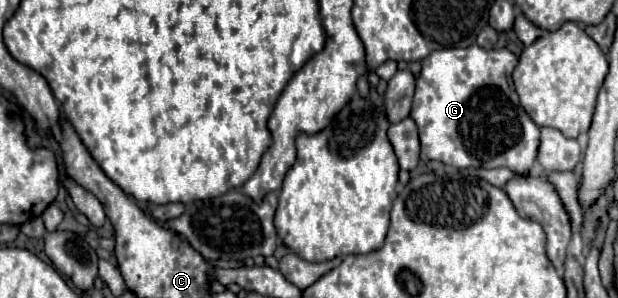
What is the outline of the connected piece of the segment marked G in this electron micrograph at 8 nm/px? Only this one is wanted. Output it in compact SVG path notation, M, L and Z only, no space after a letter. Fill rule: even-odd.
M472 44L472 46L466 46L466 48L450 48L450 50L436 50L432 54L428 54L428 58L422 60L422 72L416 80L416 94L414 94L414 116L410 114L410 118L416 120L418 124L418 134L422 138L422 154L420 158L424 162L428 160L438 160L438 162L444 162L444 164L450 164L450 166L456 166L456 168L510 168L512 172L516 174L526 174L534 168L534 160L536 160L536 150L538 150L538 136L540 136L540 128L528 118L528 114L524 112L524 108L520 106L518 102L518 94L514 90L514 84L512 84L512 70L516 68L518 64L518 58L508 50L508 48L492 48L492 50L486 50L478 44Z

